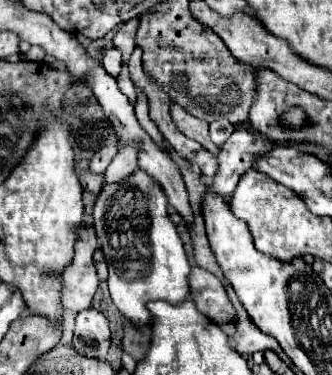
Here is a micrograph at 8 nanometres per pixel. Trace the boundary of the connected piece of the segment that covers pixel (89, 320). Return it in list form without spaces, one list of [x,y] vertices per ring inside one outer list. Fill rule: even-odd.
[[[92,307],[78,313],[72,345],[80,355],[104,359],[108,353],[108,347],[110,347],[108,319]]]

